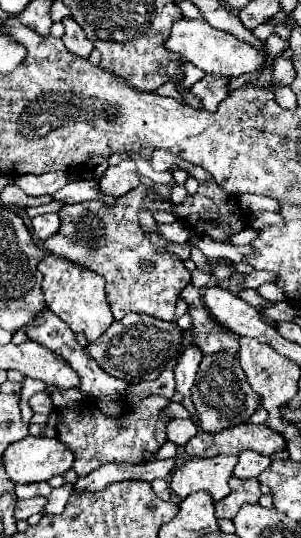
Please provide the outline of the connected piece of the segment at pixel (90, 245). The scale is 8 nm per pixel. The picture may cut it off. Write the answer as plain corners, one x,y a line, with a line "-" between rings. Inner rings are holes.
141,184
139,188
117,198
113,206
107,206
103,200
63,206
59,210
61,228
55,236
43,242
45,250
57,258
69,260
83,268
91,268
93,272
103,276
107,282
107,296
115,320
121,320
129,312
149,314
161,320
175,320
175,302
181,290
189,284
191,272
183,266
183,260
179,256
157,256
155,246
149,242
149,236
139,224
139,210
143,206
147,206
149,212
171,212
169,196
171,188
165,184
153,184
153,188
-
151,192
159,194
161,200
149,202
147,196
-
141,260
153,260
153,274
147,274
139,268

